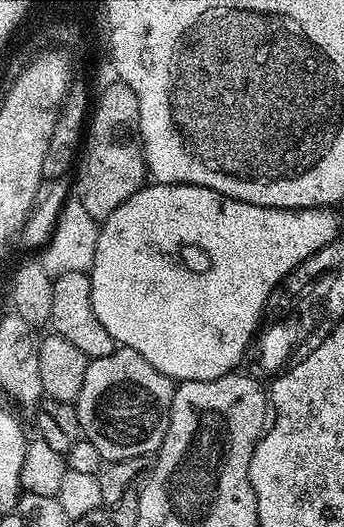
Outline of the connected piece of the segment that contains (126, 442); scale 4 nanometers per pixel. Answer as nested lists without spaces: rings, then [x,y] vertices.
[[[116,348],[108,356],[91,358],[88,372],[84,372],[84,388],[80,388],[76,403],[78,429],[89,442],[96,444],[96,452],[100,452],[107,463],[153,455],[162,446],[166,435],[174,388],[172,379],[152,368],[152,364],[148,364],[148,360],[135,350]]]

